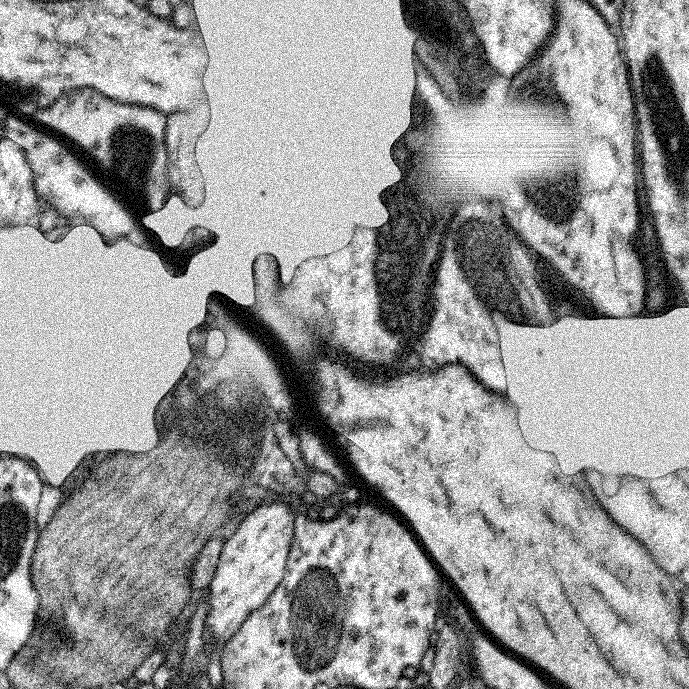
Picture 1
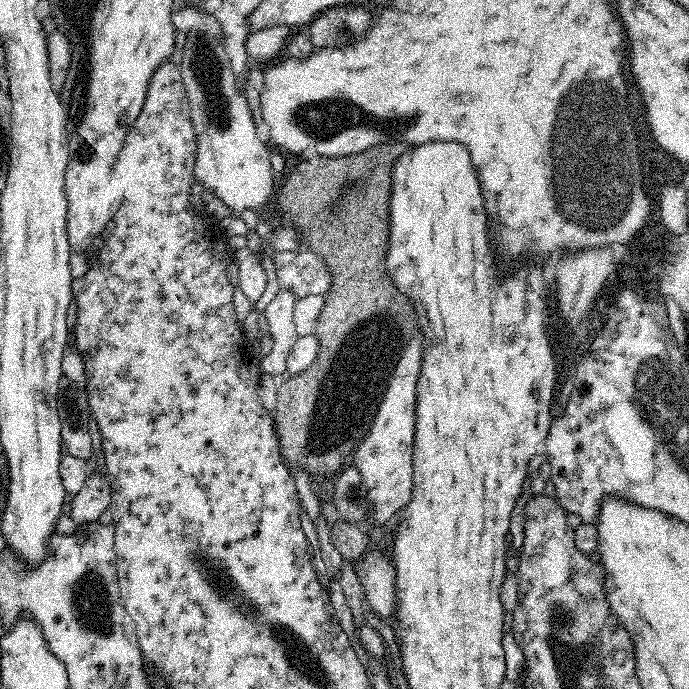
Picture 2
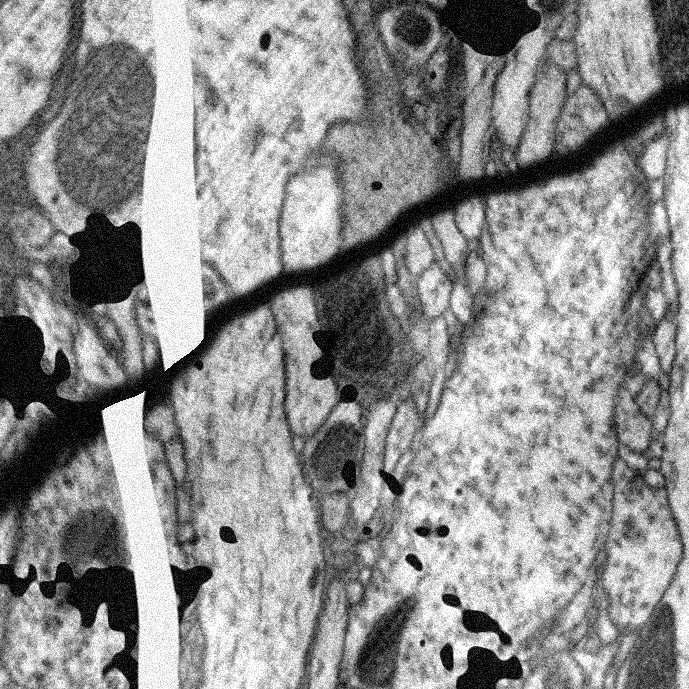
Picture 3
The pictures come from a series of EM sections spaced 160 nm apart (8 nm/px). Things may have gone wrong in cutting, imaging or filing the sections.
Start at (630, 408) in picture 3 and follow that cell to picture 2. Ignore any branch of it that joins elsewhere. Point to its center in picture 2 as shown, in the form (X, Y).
(89, 506)

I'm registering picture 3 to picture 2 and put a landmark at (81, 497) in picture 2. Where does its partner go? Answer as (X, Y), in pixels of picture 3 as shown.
(654, 443)

